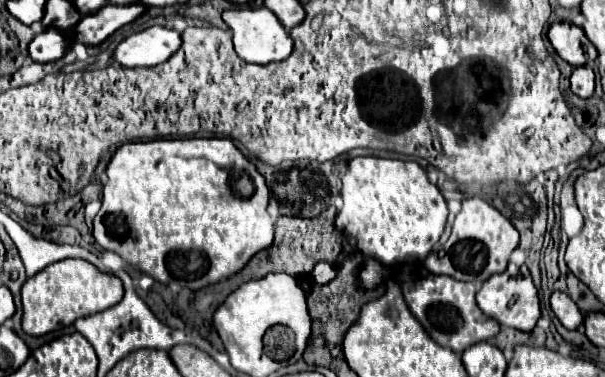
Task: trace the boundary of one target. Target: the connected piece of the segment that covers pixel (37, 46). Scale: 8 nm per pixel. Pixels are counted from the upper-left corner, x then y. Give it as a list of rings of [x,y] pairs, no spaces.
[[[48,28],[42,34],[38,34],[30,44],[28,44],[28,56],[34,62],[54,62],[64,56],[68,50],[68,40],[66,32],[58,32],[56,28]]]

